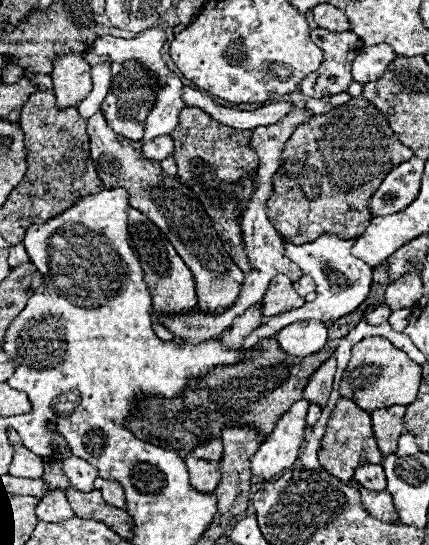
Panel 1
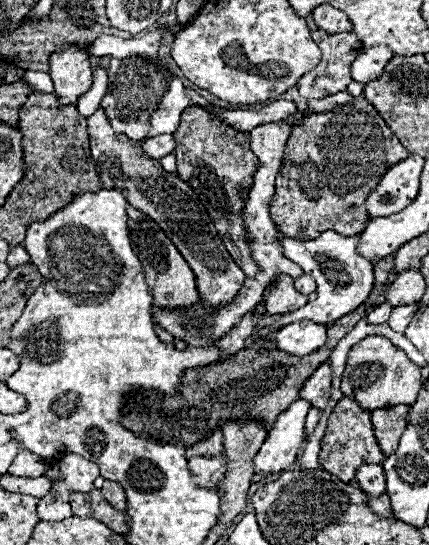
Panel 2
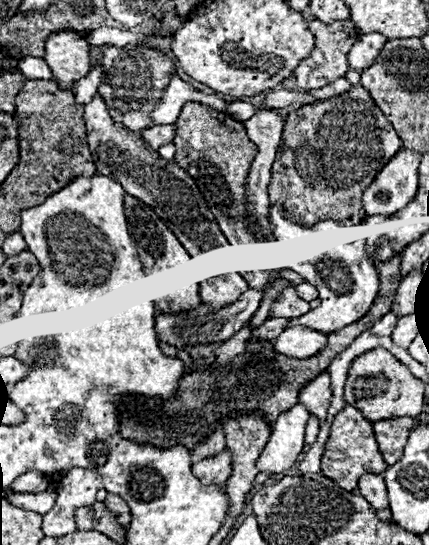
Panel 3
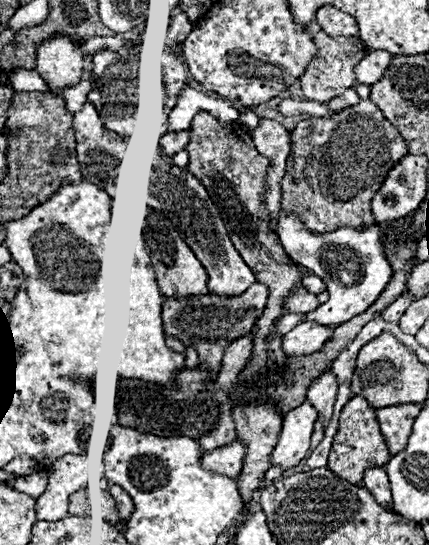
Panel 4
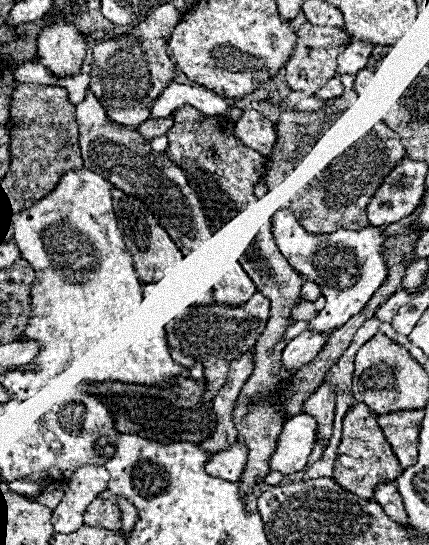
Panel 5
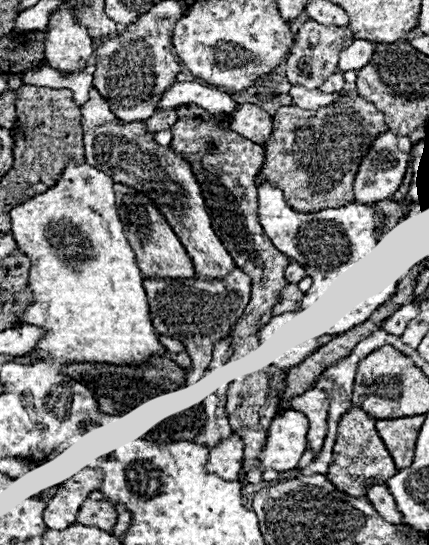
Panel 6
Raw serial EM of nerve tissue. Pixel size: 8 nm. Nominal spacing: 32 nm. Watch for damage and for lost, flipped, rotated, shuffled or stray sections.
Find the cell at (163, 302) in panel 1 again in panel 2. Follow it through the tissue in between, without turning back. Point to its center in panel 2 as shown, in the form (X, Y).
(173, 284)

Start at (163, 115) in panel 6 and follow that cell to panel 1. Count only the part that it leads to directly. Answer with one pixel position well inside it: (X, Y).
(160, 149)

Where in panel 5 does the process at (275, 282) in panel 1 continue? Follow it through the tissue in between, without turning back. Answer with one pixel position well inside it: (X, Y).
(306, 311)

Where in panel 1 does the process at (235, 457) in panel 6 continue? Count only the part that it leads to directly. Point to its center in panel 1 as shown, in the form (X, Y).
(203, 476)

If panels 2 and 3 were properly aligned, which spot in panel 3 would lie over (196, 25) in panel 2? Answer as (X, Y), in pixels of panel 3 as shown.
(195, 21)

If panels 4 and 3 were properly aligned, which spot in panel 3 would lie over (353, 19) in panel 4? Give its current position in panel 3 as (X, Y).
(345, 5)

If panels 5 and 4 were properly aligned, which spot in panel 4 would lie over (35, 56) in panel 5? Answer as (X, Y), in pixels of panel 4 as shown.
(33, 64)

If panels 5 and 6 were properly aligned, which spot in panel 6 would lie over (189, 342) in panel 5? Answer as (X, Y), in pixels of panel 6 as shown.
(173, 323)

